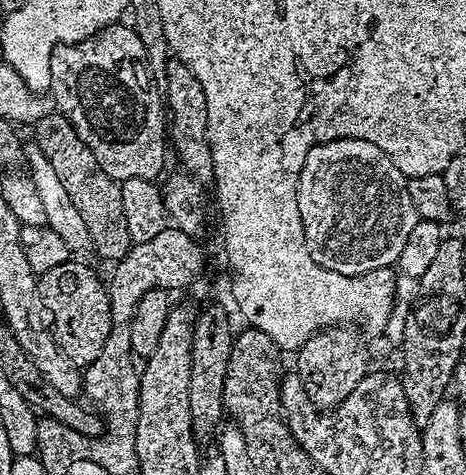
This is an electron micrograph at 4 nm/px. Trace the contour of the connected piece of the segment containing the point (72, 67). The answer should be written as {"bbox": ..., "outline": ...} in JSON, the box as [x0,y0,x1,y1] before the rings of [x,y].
{"bbox":[51,24,169,184],"outline":[[[116,24],[98,30],[80,42],[60,44],[51,54],[51,85],[54,109],[71,121],[79,139],[93,152],[106,174],[122,184],[134,178],[158,179],[163,170],[163,156],[169,152],[165,141],[165,102],[151,87],[153,75],[148,69],[146,50],[138,33],[130,25]]]}

